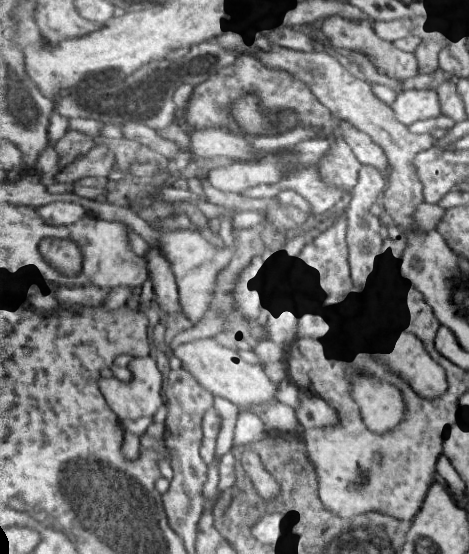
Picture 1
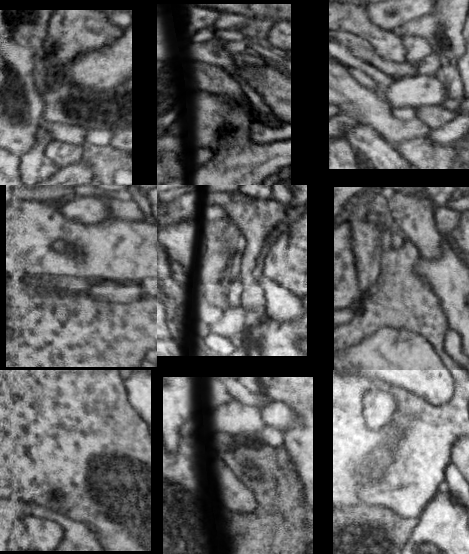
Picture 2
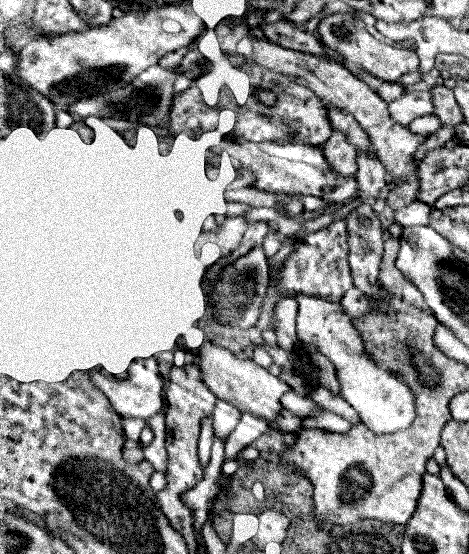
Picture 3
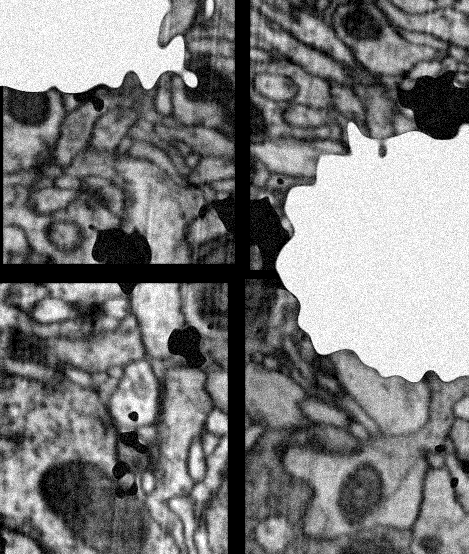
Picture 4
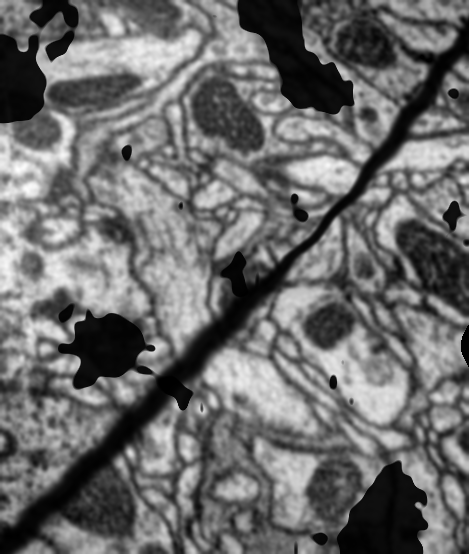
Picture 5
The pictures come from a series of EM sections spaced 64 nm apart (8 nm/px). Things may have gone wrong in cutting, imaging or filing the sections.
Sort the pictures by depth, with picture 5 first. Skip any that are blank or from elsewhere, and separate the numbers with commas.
5, 4, 3, 1, 2

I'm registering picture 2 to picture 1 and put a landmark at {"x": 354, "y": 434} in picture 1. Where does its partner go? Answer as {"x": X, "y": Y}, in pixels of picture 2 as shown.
{"x": 350, "y": 436}

